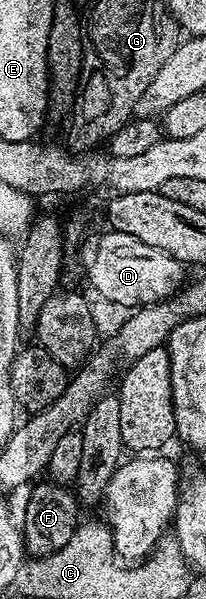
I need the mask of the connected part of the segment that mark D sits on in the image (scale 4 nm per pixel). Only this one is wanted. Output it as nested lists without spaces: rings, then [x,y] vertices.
[[[111,230],[105,233],[97,238],[92,261],[88,264],[88,280],[102,299],[120,308],[136,310],[143,305],[166,301],[177,291],[176,283],[182,271],[179,260],[166,254],[166,250],[158,250],[158,246],[146,246],[146,242],[130,238],[130,234]]]

